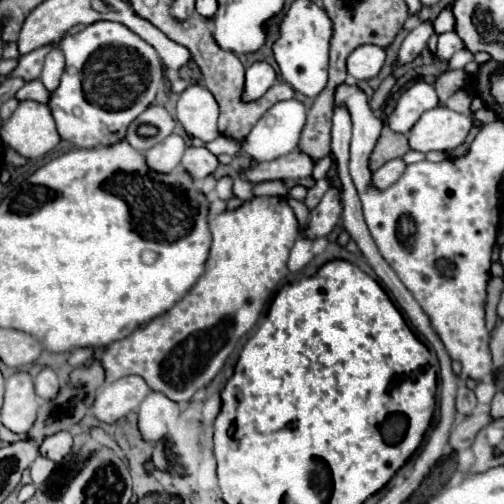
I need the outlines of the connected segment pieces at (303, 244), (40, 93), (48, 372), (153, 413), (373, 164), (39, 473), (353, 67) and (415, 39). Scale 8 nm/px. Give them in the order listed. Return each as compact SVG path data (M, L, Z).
M300 236L298 240L296 240L296 244L294 244L294 248L292 248L292 254L290 254L290 262L288 262L288 268L292 270L292 272L296 272L296 270L302 270L312 258L314 258L314 254L312 254L312 238L306 238L306 236Z
M40 80L26 82L24 88L20 88L20 92L16 94L18 100L34 100L34 102L40 102L40 104L46 104L48 96L50 96L50 92L46 90L46 86Z
M44 368L36 378L34 378L36 394L44 400L54 400L60 392L60 380L52 368Z
M150 392L138 410L138 430L142 434L142 440L146 442L158 442L166 436L168 424L176 420L180 414L180 408L176 402L168 400L160 392Z
M386 124L382 128L382 134L376 142L376 148L370 156L370 170L376 172L380 166L384 166L388 160L400 158L410 150L408 146L408 136L406 134L398 134L394 130L390 130Z
M38 456L38 458L32 462L32 466L30 466L32 482L34 482L34 484L44 482L44 480L52 474L54 468L56 468L56 464L54 464L52 460L48 460L48 458L44 458L44 456Z
M374 44L358 46L348 58L348 74L356 80L370 80L380 74L386 60L386 50Z
M420 22L402 42L400 50L398 50L398 64L406 64L412 62L428 44L428 38L432 36L434 26L432 22Z

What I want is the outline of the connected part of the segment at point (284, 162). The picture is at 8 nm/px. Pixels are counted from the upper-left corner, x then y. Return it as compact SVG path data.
M290 152L288 156L270 160L270 162L260 162L254 168L248 168L242 178L250 182L266 182L266 180L284 180L284 178L306 178L314 170L314 160L302 152Z

